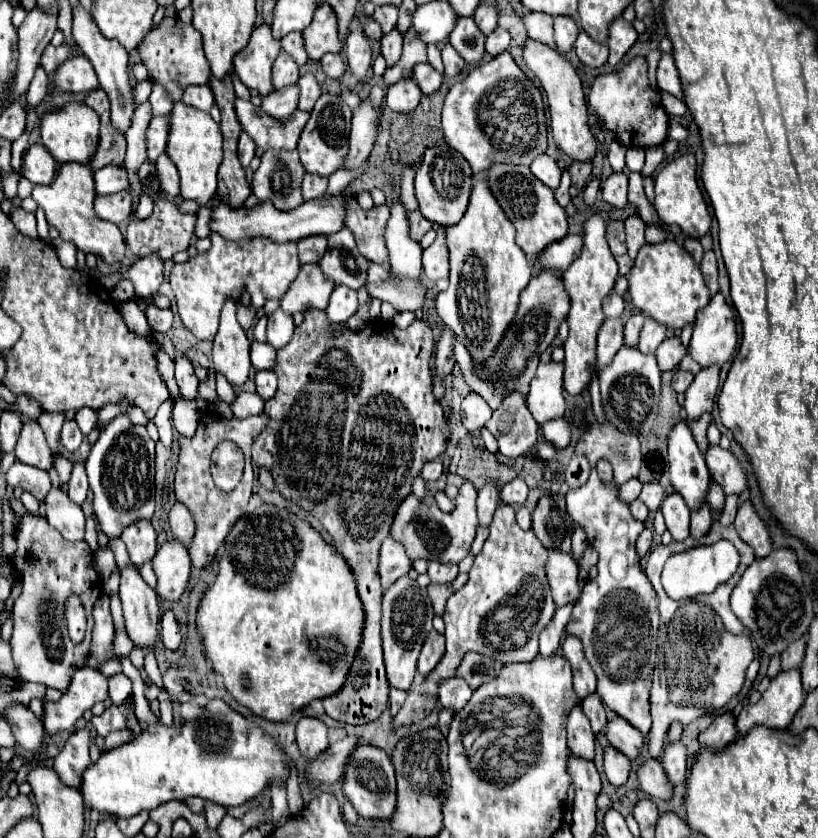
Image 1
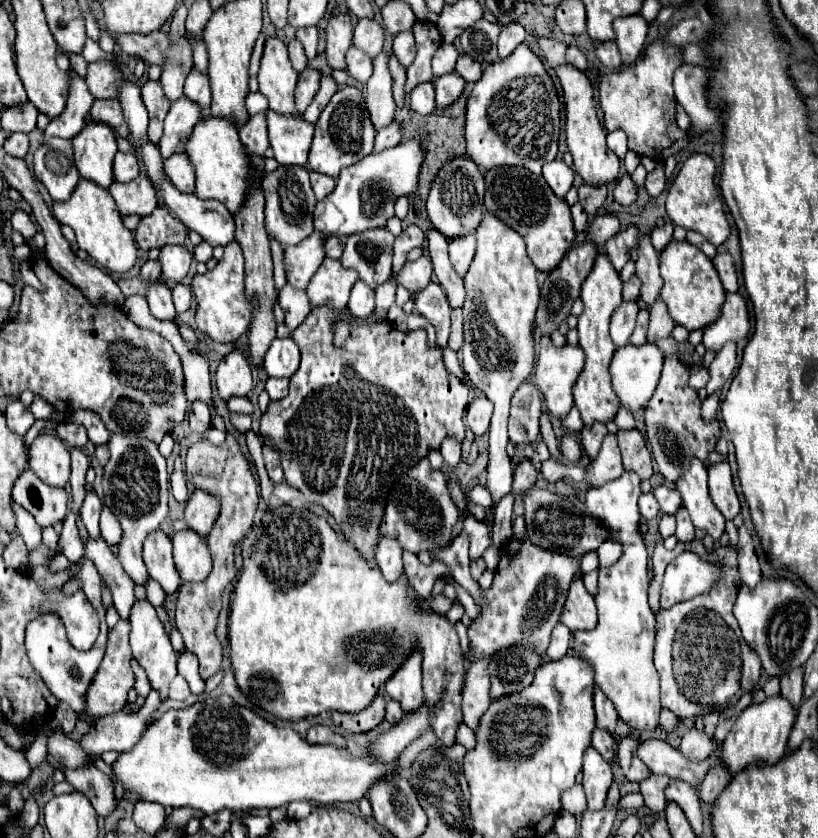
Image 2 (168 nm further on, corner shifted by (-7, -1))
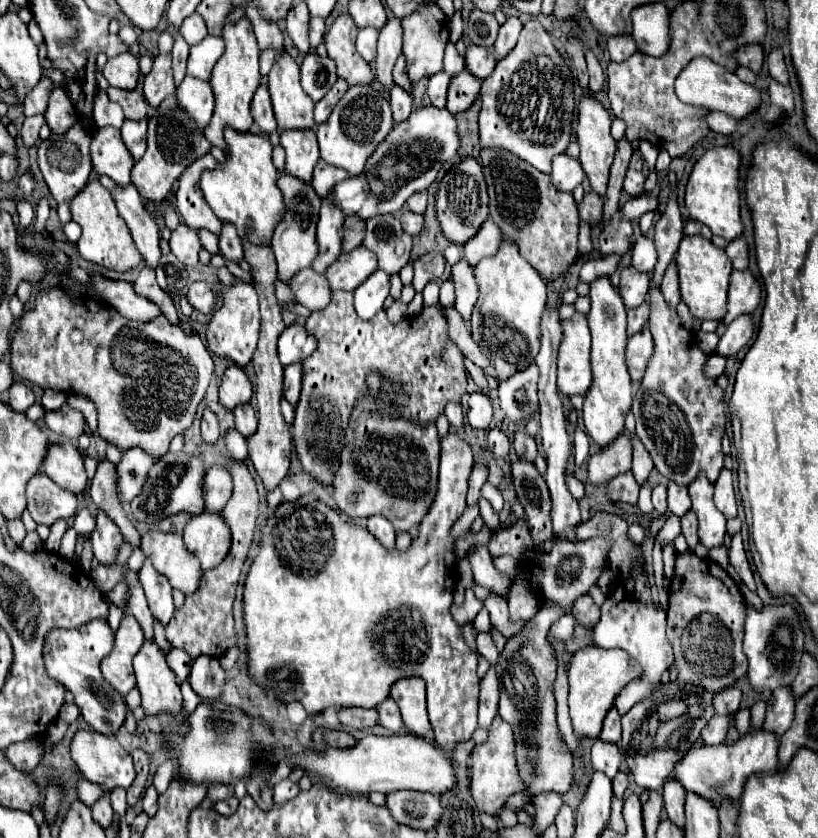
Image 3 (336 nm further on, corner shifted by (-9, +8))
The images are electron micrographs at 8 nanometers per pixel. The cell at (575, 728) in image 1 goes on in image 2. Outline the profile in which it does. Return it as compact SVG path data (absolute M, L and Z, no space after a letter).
M588 748L588 754L584 754L584 790L586 790L586 802L588 810L602 810L606 804L606 794L612 784L612 768L610 764L594 750Z

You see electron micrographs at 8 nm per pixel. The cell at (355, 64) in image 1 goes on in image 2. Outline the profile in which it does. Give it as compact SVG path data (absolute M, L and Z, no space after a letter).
M360 18L358 24L354 26L354 46L362 48L364 52L368 52L368 56L378 56L382 52L382 44L384 44L384 30L382 24L372 18Z

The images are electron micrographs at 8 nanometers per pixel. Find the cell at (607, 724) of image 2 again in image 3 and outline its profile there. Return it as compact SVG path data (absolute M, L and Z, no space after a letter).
M612 707L604 719L604 727L600 733L600 739L610 741L610 743L620 743L620 715L616 707Z

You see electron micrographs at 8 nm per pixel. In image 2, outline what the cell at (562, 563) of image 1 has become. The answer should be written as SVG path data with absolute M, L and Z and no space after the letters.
M576 580L576 582L572 584L560 620L562 620L572 632L596 628L596 624L598 624L596 602L594 602L594 598L586 592L582 580Z

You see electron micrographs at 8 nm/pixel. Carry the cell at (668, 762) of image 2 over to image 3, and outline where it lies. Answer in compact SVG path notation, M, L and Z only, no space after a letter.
M756 727L744 735L740 735L734 743L726 745L694 745L686 755L674 765L672 777L684 785L684 789L694 791L708 801L718 801L720 797L728 797L738 801L742 795L742 785L748 775L754 773L772 773L778 769L778 737L774 731L766 731L764 727Z

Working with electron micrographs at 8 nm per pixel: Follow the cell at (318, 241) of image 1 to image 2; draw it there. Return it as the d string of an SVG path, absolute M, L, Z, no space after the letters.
M330 236L326 240L326 256L328 258L340 258L344 252L346 240L348 240L348 236Z

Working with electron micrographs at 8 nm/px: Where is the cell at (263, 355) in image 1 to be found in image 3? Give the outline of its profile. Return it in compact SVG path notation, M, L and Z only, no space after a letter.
M302 325L286 327L278 339L278 357L284 367L304 361L310 353L314 353L314 349L316 339L308 335L308 331Z

